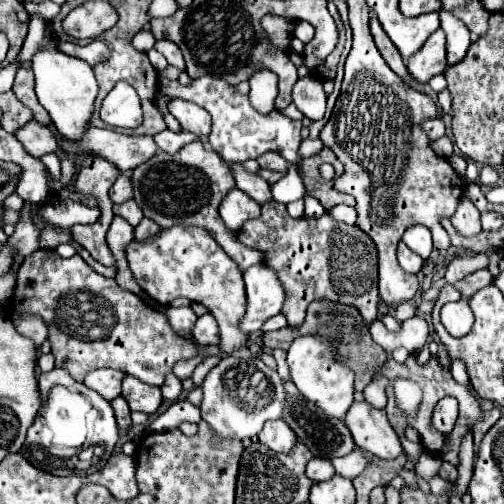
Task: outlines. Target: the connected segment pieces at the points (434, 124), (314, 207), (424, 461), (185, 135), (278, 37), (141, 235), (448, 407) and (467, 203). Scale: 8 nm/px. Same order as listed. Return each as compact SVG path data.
M432 118L432 120L424 120L424 132L428 132L430 140L436 140L440 136L444 136L444 122L440 118Z
M304 196L304 202L306 202L306 210L304 210L306 218L320 218L320 214L326 212L322 208L322 204L316 198L312 198L312 196Z
M422 452L420 460L418 460L418 464L416 464L416 472L418 472L424 480L428 480L430 476L438 474L440 464L442 464L442 458L440 458L438 454L428 454L428 452Z
M164 130L164 132L156 134L154 140L156 140L156 144L158 144L160 150L172 154L172 152L178 152L182 146L194 142L196 136L190 134L190 132L178 132L178 134L176 134L176 132L172 132L172 130Z
M264 16L264 30L272 38L274 46L288 46L294 38L294 22L284 22L280 16Z
M142 218L142 222L134 228L134 240L142 242L146 238L152 238L158 230L160 230L160 226L156 226L156 222L152 222L148 218Z
M442 398L432 414L432 426L440 430L440 434L450 434L458 416L458 402L454 398Z
M466 196L460 198L458 208L456 208L456 212L454 212L454 216L450 220L452 220L452 224L456 226L456 230L460 234L474 236L474 234L480 232L480 212L472 204L472 200L466 198Z

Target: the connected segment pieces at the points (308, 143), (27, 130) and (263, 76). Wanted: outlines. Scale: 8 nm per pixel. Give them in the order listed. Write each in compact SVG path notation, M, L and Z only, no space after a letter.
M308 138L308 140L304 140L304 142L300 144L300 158L318 154L322 148L324 148L324 144L322 144L320 138L316 138L316 140L310 140L310 138Z
M34 120L28 122L28 126L22 126L20 132L16 132L16 138L24 144L28 154L32 154L36 158L56 152L56 146L58 146L50 128L40 126Z
M270 70L256 72L250 78L248 100L254 110L260 110L260 114L268 114L274 110L276 94L278 94L278 78Z

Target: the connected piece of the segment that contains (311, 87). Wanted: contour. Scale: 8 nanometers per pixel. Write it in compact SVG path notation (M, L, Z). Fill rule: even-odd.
M298 78L292 90L292 102L310 120L322 120L326 110L326 94L318 78Z

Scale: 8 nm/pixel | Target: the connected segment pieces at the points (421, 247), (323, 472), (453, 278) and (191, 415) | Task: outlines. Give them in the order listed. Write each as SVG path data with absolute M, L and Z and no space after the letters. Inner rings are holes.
M410 226L404 236L402 236L402 242L412 250L416 252L418 256L422 256L424 260L430 256L432 252L432 238L430 238L430 230L424 228L424 226Z
M312 458L306 466L306 476L314 482L322 482L334 476L334 466L330 464L330 460L322 460L322 458Z
M484 253L474 254L474 256L458 256L448 264L444 278L448 284L454 284L454 282L462 280L464 276L468 276L476 270L482 270L486 266L488 266L488 258L484 256Z
M178 400L174 402L164 414L160 414L150 422L150 430L152 432L160 432L160 430L172 430L176 428L180 422L200 422L200 410L196 406L192 406L188 400Z

